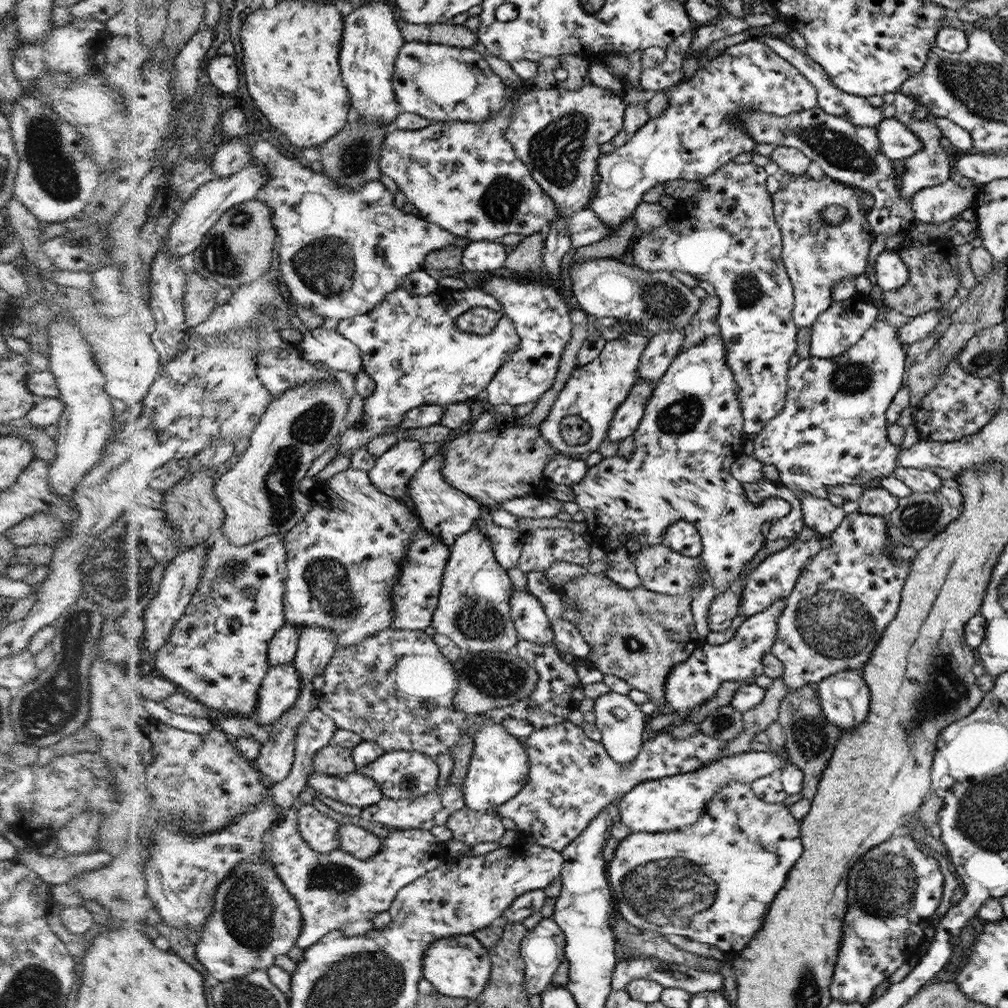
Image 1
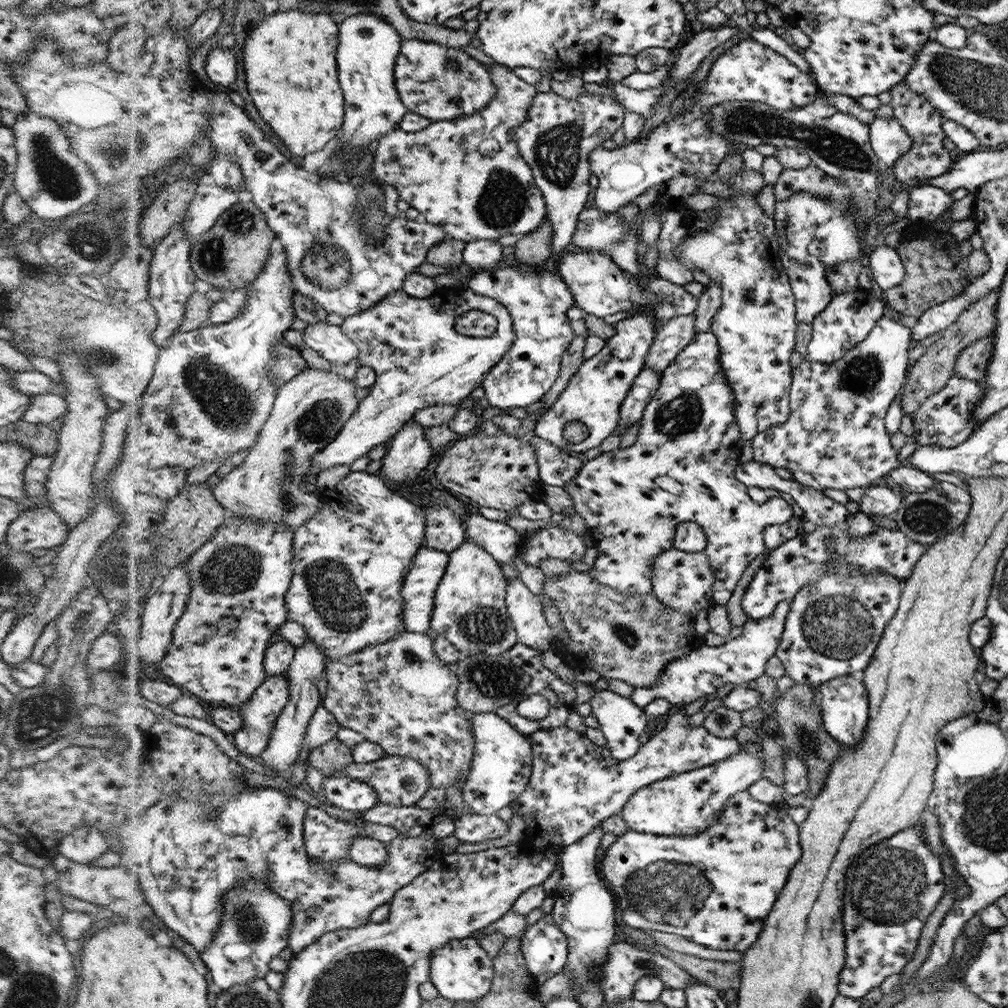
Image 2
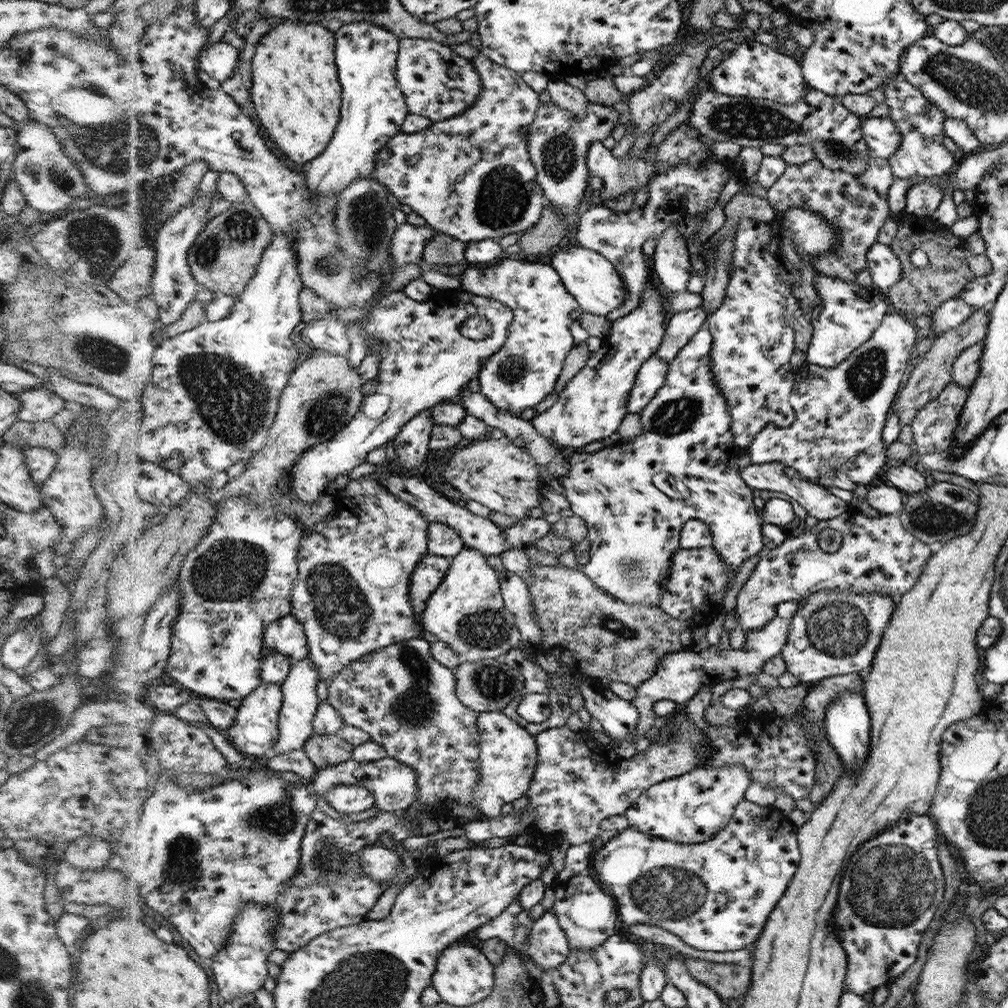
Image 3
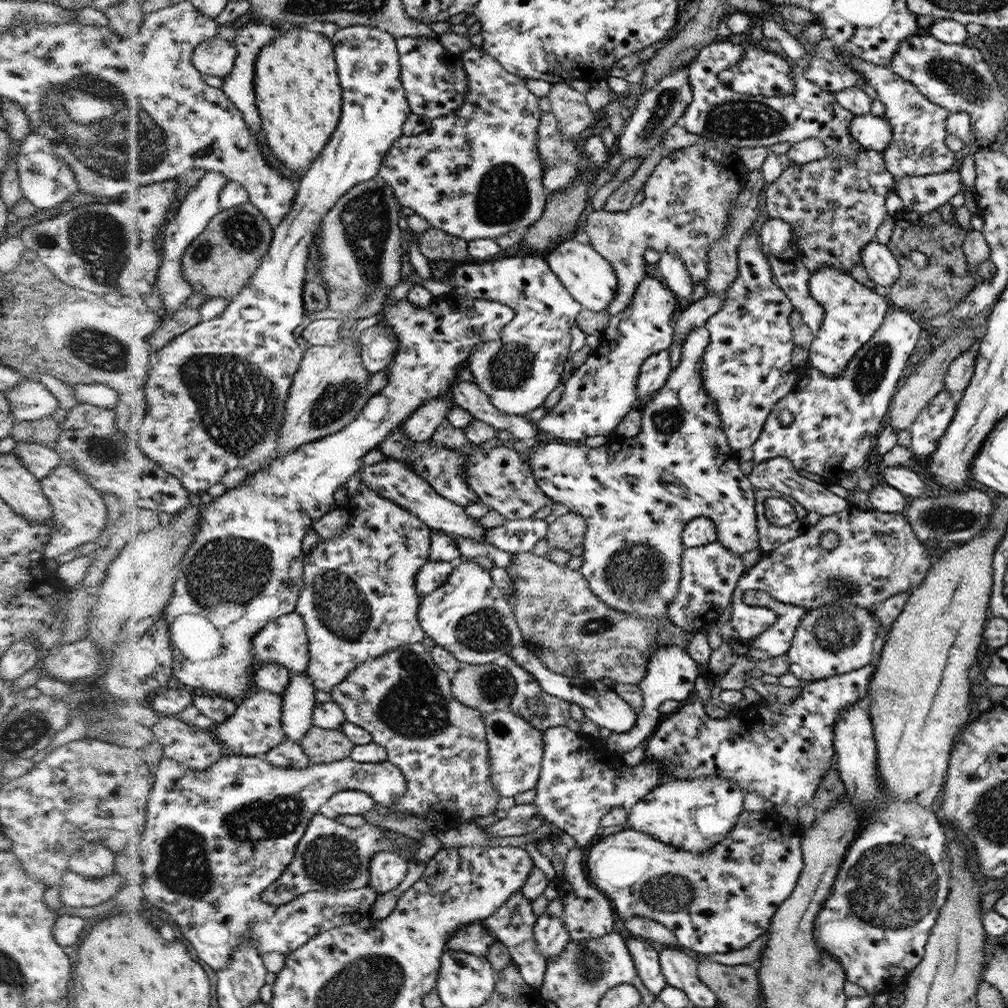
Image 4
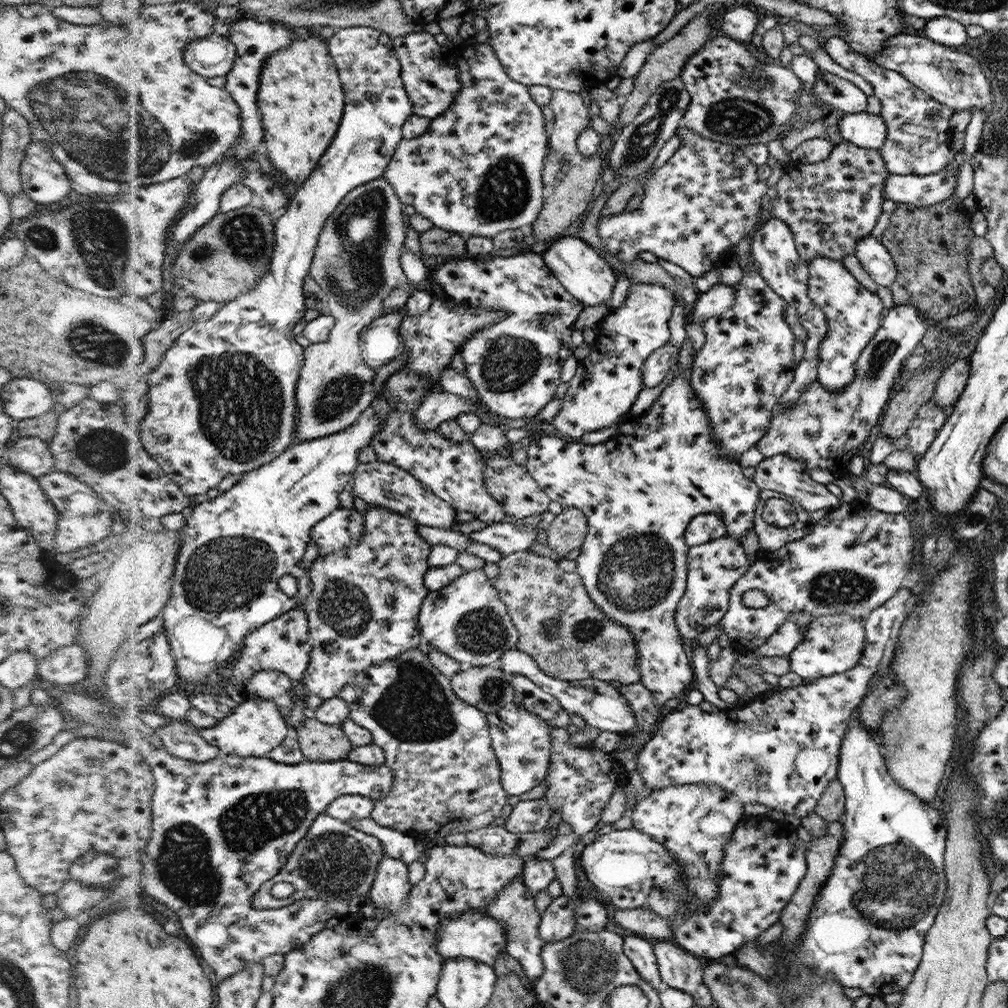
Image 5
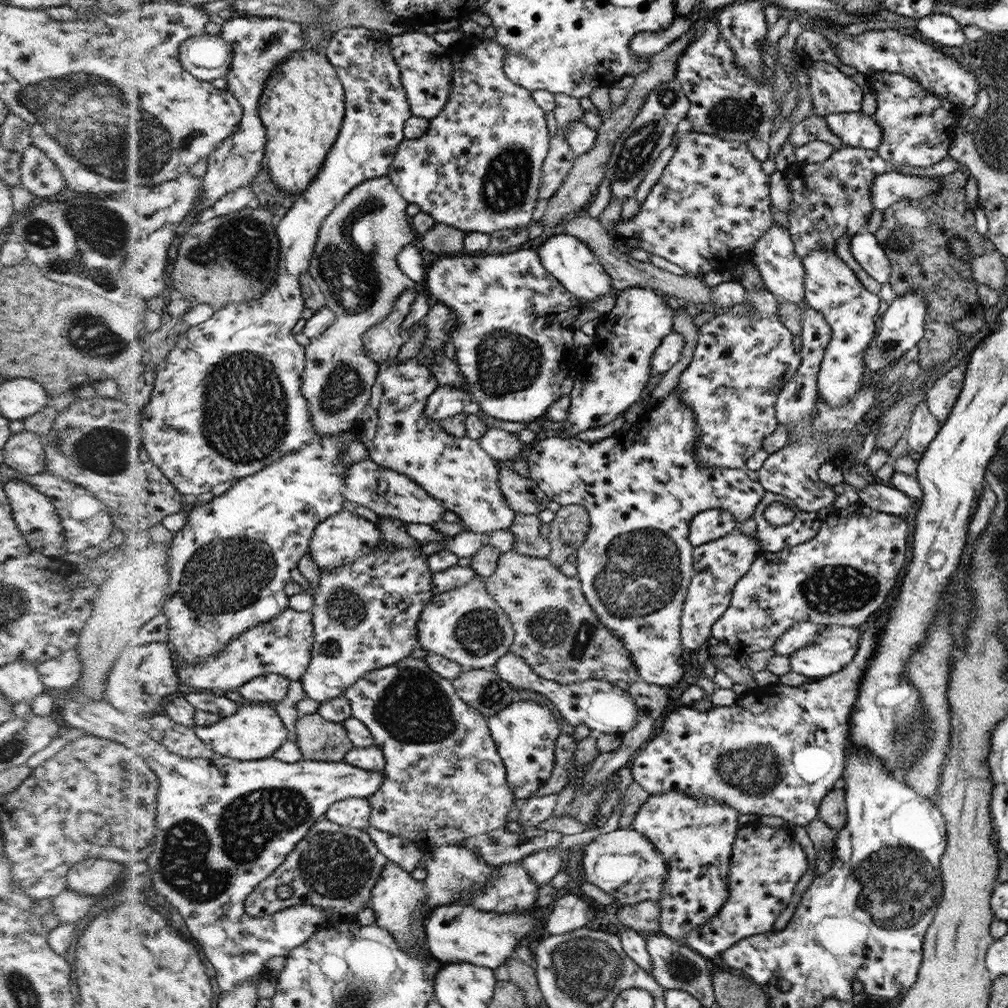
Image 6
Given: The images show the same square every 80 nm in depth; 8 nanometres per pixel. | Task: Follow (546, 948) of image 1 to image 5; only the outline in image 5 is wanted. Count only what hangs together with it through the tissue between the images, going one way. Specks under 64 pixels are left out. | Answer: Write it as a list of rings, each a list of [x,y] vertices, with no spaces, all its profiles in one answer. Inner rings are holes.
[[[563,895],[552,900],[548,909],[541,914],[539,925],[539,938],[544,941],[544,945],[560,942],[575,931],[574,909],[576,902],[568,896]]]

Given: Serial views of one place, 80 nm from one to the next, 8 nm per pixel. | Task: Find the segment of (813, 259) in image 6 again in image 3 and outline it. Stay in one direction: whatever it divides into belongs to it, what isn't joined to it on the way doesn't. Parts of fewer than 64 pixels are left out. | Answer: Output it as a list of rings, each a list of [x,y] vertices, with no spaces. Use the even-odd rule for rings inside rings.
[[[818,274],[815,289],[819,293],[823,310],[817,320],[812,322],[813,335],[806,352],[806,362],[824,368],[834,368],[871,338],[883,322],[882,318],[886,317],[886,312],[891,310],[884,304],[884,298],[880,294],[870,292],[868,287],[858,286],[858,283],[850,284],[850,281],[840,277]]]

